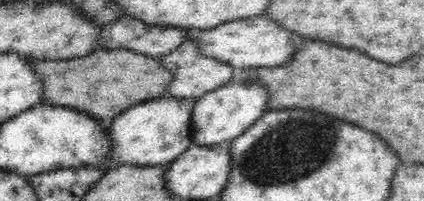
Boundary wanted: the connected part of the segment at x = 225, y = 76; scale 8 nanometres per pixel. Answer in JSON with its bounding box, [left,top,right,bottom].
[161,35,233,99]

